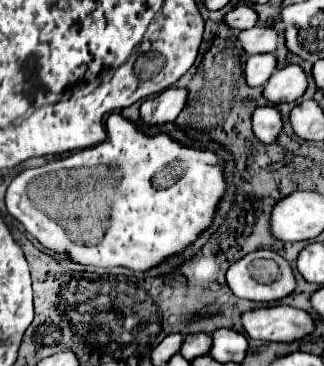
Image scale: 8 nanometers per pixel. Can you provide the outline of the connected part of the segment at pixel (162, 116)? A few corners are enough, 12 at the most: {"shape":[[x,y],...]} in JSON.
{"shape":[[167,88],[141,106],[147,124],[175,120],[187,102],[185,88]]}

